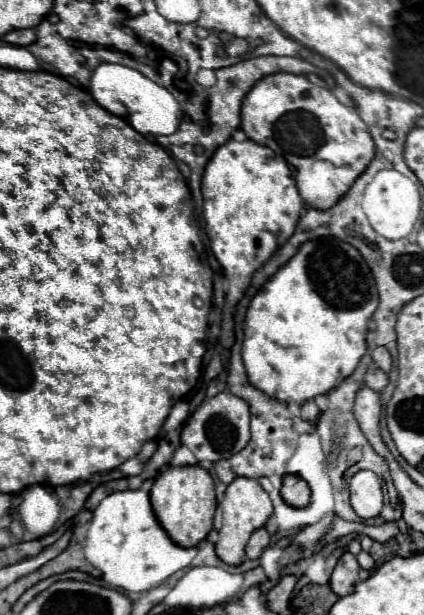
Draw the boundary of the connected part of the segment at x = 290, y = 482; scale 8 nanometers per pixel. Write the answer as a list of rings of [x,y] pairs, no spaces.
[[[284,476],[284,486],[280,490],[282,500],[292,508],[304,508],[310,502],[310,488],[300,476]]]

